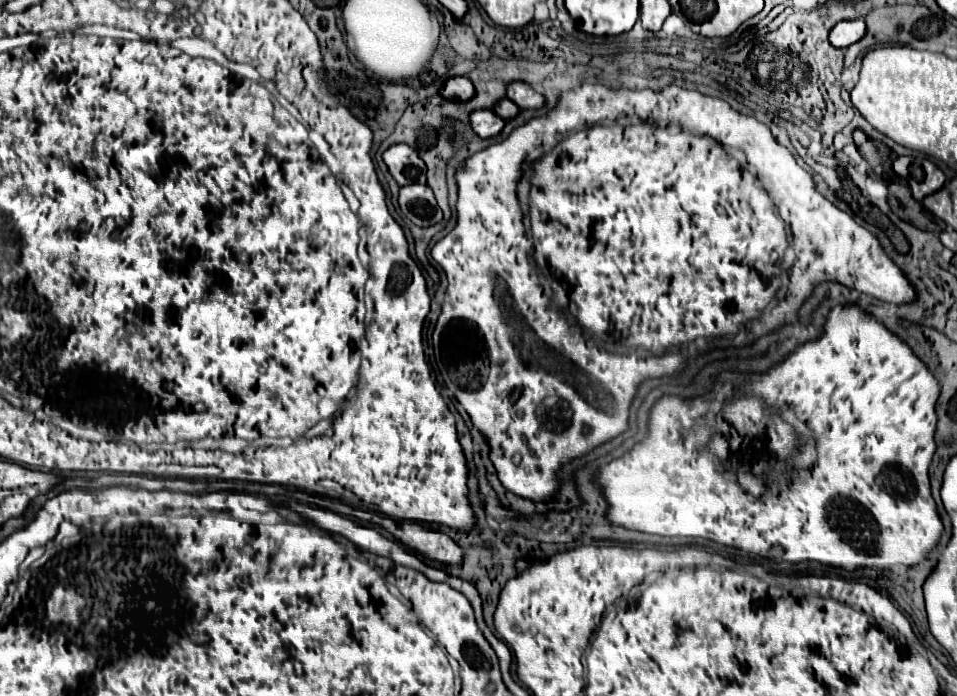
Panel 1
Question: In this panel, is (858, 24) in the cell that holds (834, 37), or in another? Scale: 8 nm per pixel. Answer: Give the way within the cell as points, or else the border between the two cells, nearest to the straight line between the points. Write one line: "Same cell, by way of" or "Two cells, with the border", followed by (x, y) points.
Same cell, by way of (846, 36)

